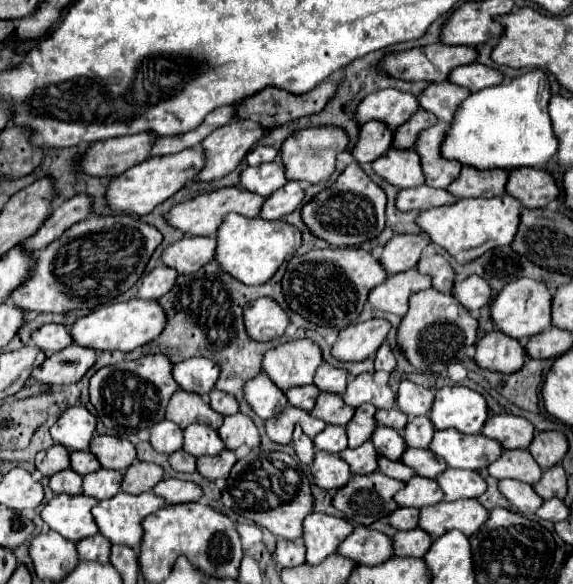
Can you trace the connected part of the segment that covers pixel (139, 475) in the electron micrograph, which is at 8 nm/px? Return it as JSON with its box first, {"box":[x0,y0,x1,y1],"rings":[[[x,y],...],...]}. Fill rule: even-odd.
{"box":[121,461,163,495],"rings":[[[135,461],[123,475],[121,489],[131,495],[139,495],[145,491],[151,491],[159,481],[163,479],[163,469],[155,463]]]}

